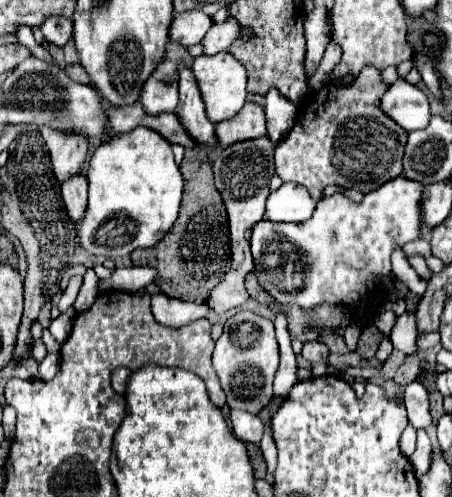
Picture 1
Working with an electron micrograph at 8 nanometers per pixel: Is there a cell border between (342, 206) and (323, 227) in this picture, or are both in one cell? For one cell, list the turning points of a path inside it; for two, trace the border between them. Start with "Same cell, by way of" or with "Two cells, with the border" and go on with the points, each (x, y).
Same cell, by way of (334, 218)

